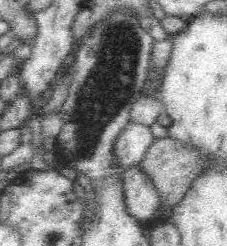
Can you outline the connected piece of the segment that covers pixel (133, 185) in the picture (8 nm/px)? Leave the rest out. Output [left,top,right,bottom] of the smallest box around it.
[123,162,160,224]

